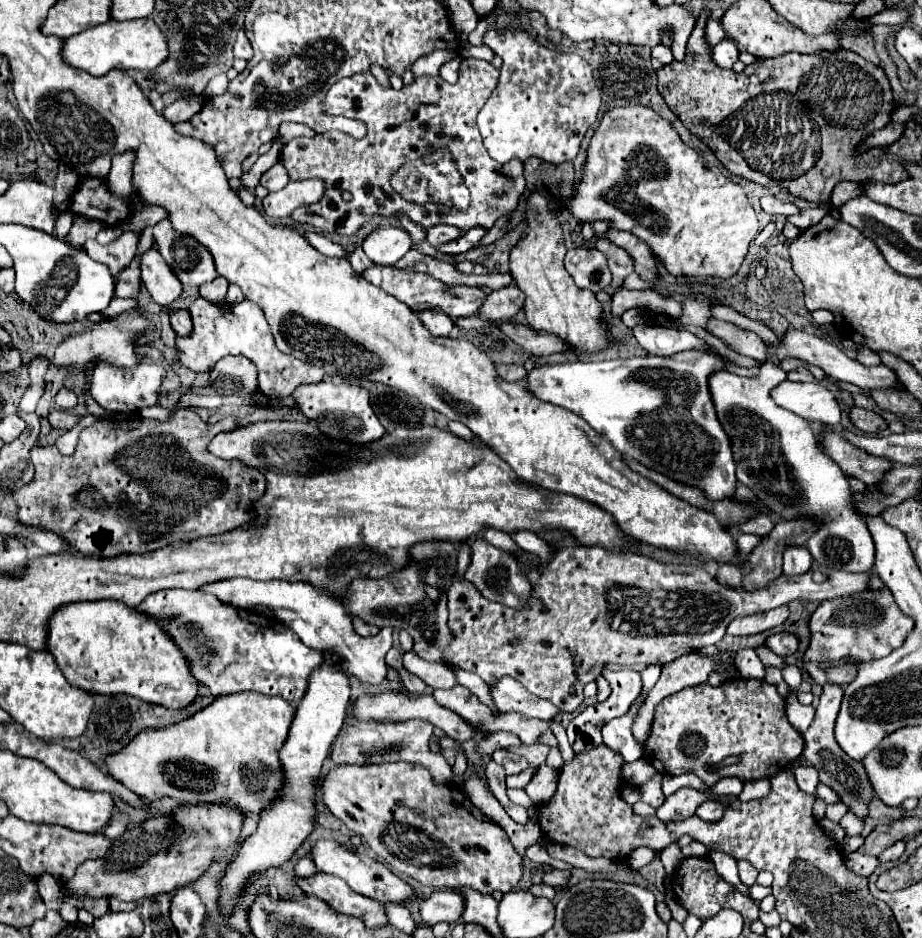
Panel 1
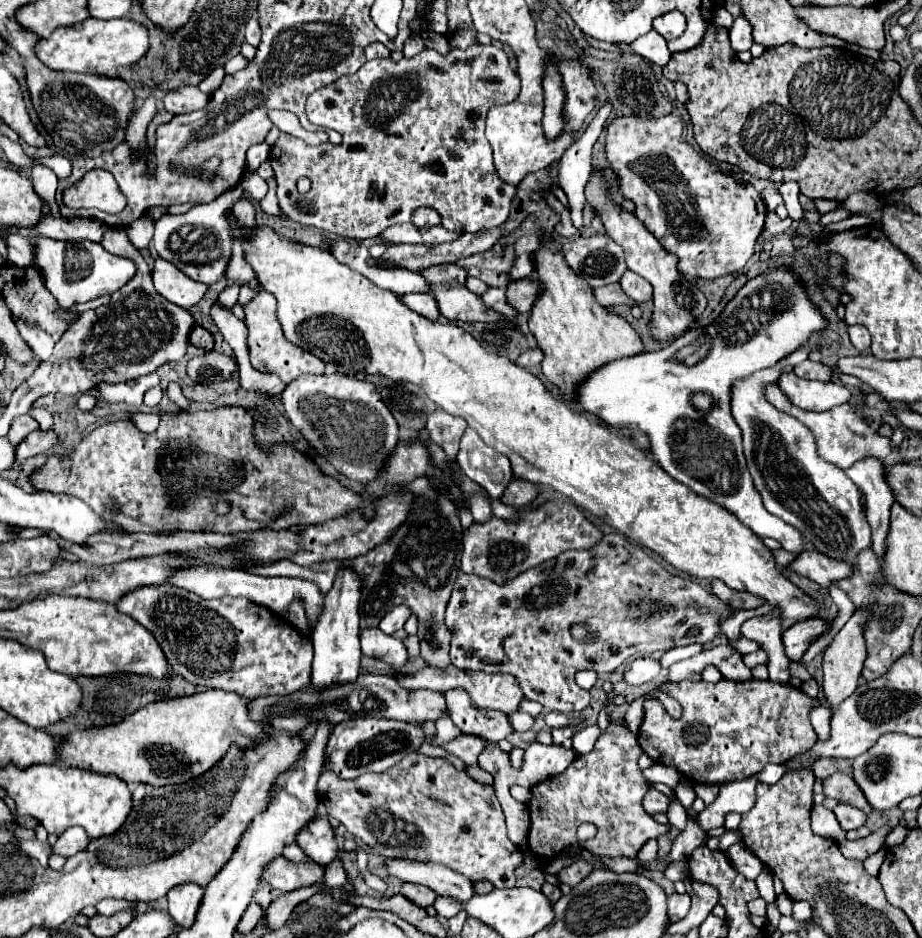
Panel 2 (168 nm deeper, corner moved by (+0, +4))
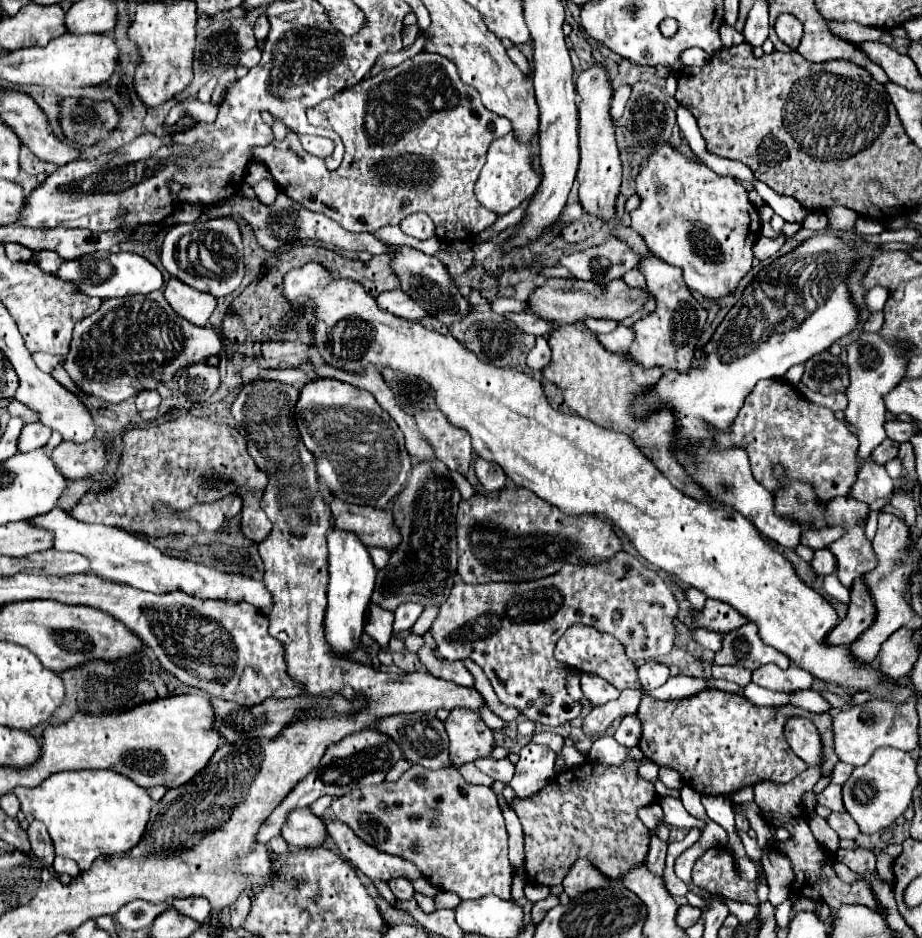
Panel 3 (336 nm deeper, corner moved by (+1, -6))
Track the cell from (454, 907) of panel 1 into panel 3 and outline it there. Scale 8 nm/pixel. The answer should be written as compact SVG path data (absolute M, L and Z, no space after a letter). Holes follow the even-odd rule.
M391 879L389 887L391 887L391 891L393 891L393 895L397 899L411 899L413 893L415 893L415 889L411 887L409 879Z

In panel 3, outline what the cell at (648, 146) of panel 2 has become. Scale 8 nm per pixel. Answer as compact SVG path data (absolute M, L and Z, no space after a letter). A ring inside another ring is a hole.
M661 145L641 165L637 193L641 197L641 205L639 209L631 211L631 229L645 239L653 255L667 261L669 265L679 267L683 271L683 281L691 291L699 291L707 299L721 299L731 295L751 269L753 245L761 233L759 213L749 203L747 189L729 175L717 175L701 161L685 159L671 145Z

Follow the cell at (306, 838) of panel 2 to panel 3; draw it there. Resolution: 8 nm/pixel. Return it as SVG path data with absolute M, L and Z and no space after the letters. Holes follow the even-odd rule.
M309 807L297 809L289 813L289 819L285 821L285 827L281 829L283 839L299 849L299 847L317 847L325 841L327 829L321 817L313 815Z

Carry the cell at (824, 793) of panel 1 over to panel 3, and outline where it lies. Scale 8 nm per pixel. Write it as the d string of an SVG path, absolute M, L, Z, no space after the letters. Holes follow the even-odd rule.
M831 783L825 791L821 791L821 793L817 795L817 803L829 807L831 811L845 811L843 801L841 801L841 785Z

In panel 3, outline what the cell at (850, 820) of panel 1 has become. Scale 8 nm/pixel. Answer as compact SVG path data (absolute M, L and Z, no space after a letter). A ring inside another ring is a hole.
M831 813L827 823L841 839L855 839L859 835L859 827L857 823L853 823L849 813Z

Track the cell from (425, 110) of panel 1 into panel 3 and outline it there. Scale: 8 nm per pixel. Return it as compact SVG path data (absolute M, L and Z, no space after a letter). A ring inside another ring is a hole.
M421 51L421 53L415 55L413 59L401 63L399 67L385 69L385 71L381 71L381 73L375 75L375 77L365 77L361 83L357 83L357 85L353 85L353 87L349 87L349 89L345 89L345 91L339 91L333 99L325 99L325 101L321 101L317 107L309 107L309 111L307 111L307 121L309 121L311 125L317 125L317 127L333 129L333 131L343 139L343 143L345 143L345 157L343 157L343 163L339 165L339 169L335 169L335 171L329 173L329 171L325 169L325 163L323 163L323 161L315 161L315 157L309 155L309 153L301 147L299 139L293 137L291 133L289 133L283 141L271 141L271 143L265 145L265 147L253 147L253 161L261 161L263 165L267 165L271 177L275 179L275 183L279 185L279 189L281 189L285 195L289 195L293 201L301 203L305 209L325 213L327 217L331 217L333 221L337 221L343 229L353 231L353 233L375 231L375 229L385 227L385 225L399 225L399 221L403 221L403 217L407 217L407 215L411 215L411 213L423 211L423 213L427 213L427 215L433 219L435 229L437 229L437 237L439 237L441 241L447 241L447 243L449 243L449 241L455 241L455 239L471 241L475 235L479 235L483 229L487 229L489 225L495 223L497 215L491 213L491 211L487 211L485 207L481 207L481 205L477 203L473 187L475 187L475 181L477 181L477 175L479 175L481 167L485 165L485 155L487 155L489 143L493 143L493 139L497 139L497 137L505 137L507 133L511 133L511 125L509 125L507 119L501 119L499 115L495 115L495 113L491 113L491 111L485 109L485 105L481 103L481 97L477 95L477 91L475 91L473 87L467 87L467 85L459 79L457 69L455 69L455 65L453 65L449 59L445 59L445 57L437 55L437 53Z

